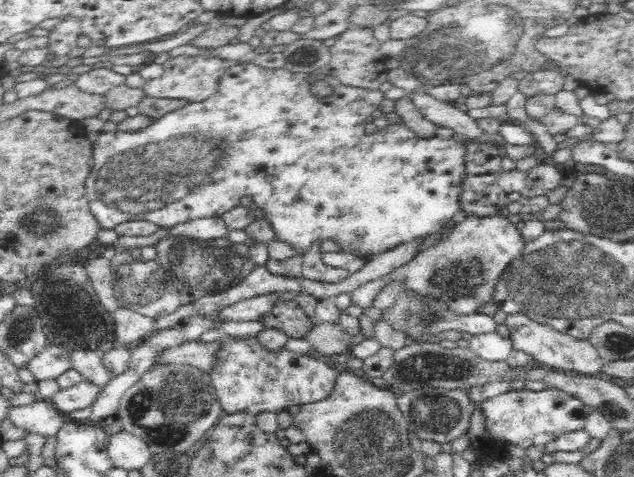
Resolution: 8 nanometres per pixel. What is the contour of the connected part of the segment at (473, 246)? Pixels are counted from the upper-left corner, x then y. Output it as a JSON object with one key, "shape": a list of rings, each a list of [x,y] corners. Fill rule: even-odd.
{"shape":[[[505,213],[492,217],[465,217],[460,218],[456,225],[450,230],[446,239],[440,240],[438,245],[432,245],[424,251],[417,253],[410,263],[398,266],[385,276],[380,276],[374,280],[368,280],[358,285],[351,295],[351,303],[358,307],[365,308],[372,306],[374,297],[392,281],[402,283],[402,291],[410,291],[414,296],[421,297],[423,301],[436,300],[445,304],[447,311],[453,315],[466,316],[478,311],[484,303],[490,303],[494,299],[494,285],[497,285],[502,271],[525,247],[521,232],[512,224]]]}

